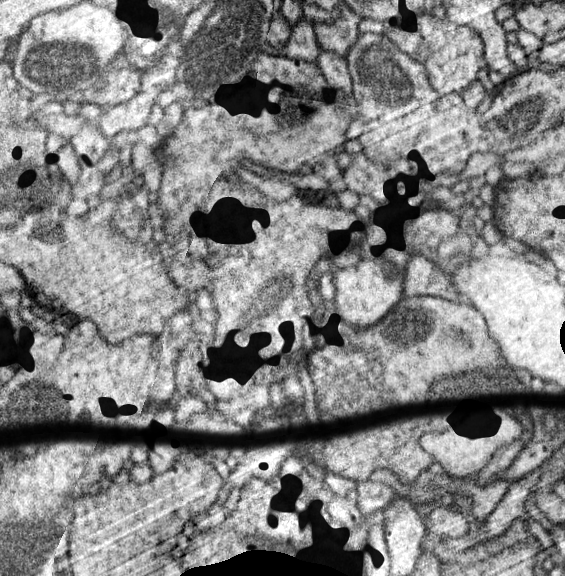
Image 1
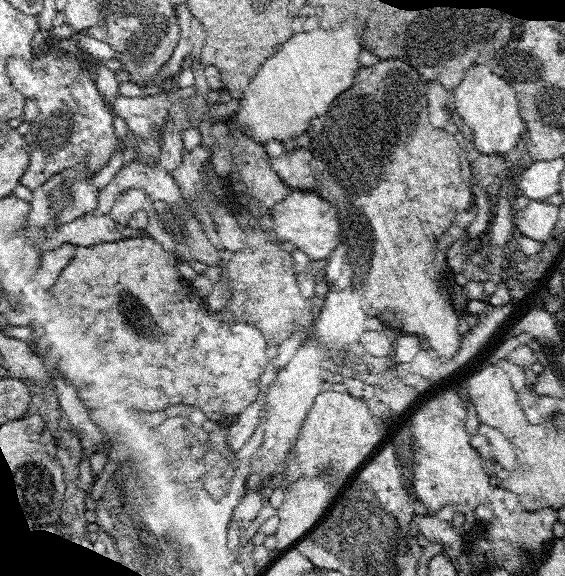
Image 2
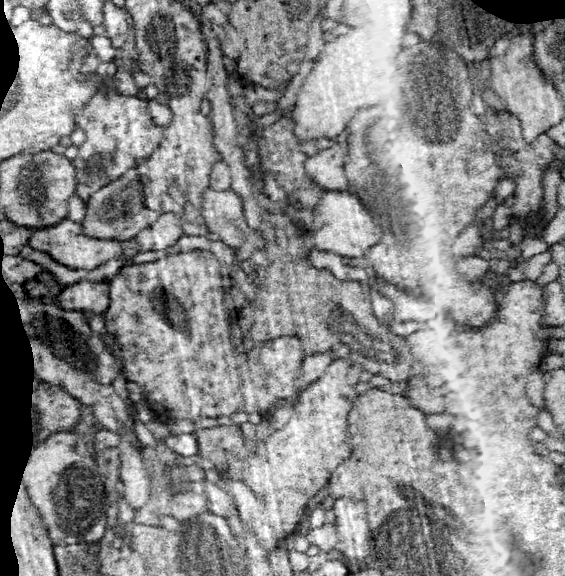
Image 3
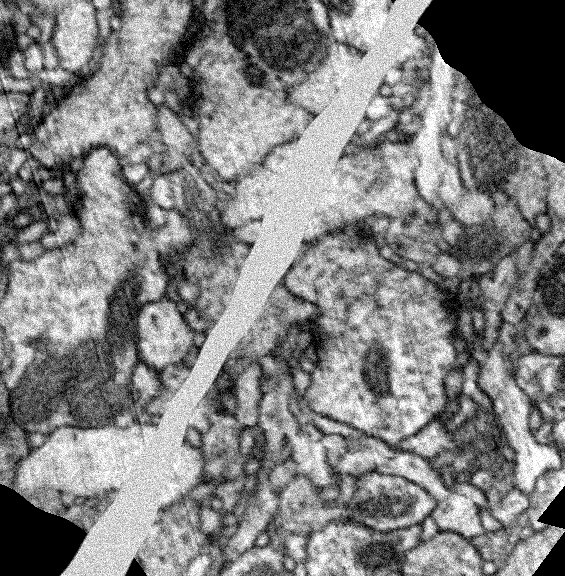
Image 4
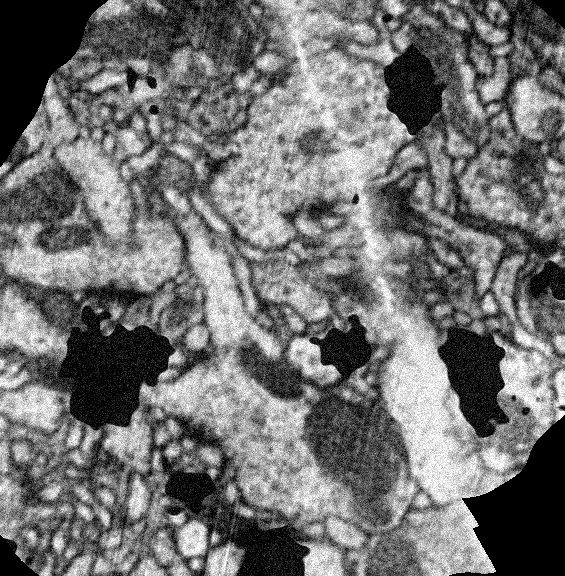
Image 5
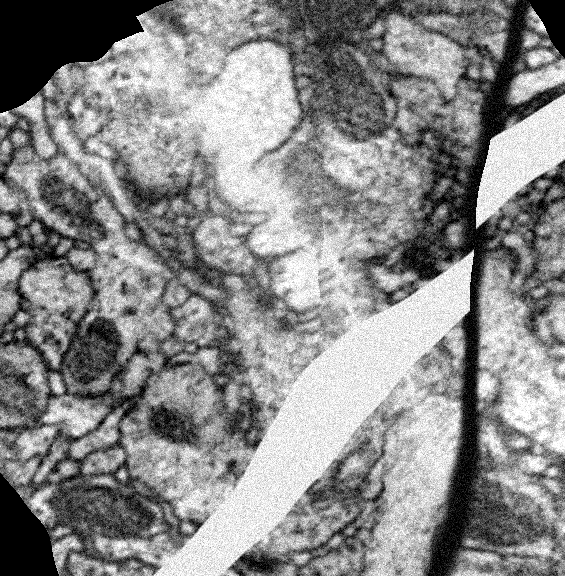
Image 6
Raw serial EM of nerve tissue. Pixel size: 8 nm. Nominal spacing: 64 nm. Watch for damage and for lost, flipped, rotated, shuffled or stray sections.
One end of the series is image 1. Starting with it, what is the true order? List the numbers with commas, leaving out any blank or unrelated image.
1, 6, 3, 4, 2, 5

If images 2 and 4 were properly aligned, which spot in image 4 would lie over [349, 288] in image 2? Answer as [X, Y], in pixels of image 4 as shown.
[159, 257]

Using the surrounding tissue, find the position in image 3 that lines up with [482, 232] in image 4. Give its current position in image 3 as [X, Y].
[174, 491]

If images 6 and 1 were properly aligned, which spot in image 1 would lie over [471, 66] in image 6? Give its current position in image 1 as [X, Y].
[445, 478]

